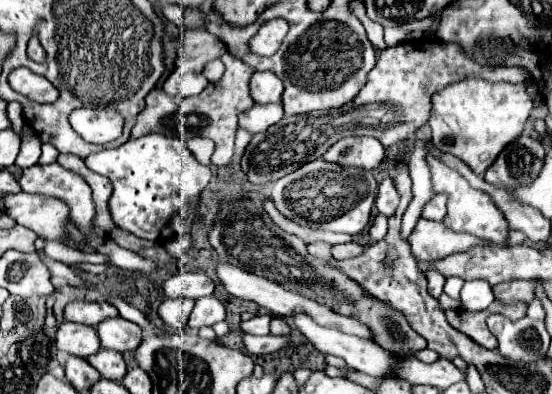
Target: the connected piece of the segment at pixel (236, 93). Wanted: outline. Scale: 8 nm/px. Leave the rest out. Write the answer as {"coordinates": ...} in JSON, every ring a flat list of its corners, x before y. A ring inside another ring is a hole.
{"coordinates":[[224,54,220,60,226,66,222,80,216,84,208,84,200,92,200,96,174,98,174,96,168,96,162,88,154,88,146,96,146,108,136,118,136,124,132,128,130,138,134,140,134,138,140,138,144,134,158,132,158,134,178,136,186,142,192,136,206,136,206,138,214,140,214,144,216,144,212,164,216,164,216,166,230,164,230,158,234,152,234,138,236,138,236,130,238,130,238,114,254,106,254,100,250,98,250,90,248,90,248,84,250,84,254,70,246,62,242,62,240,58,236,58,232,54],[144,116,150,116,150,120,146,120]]}

